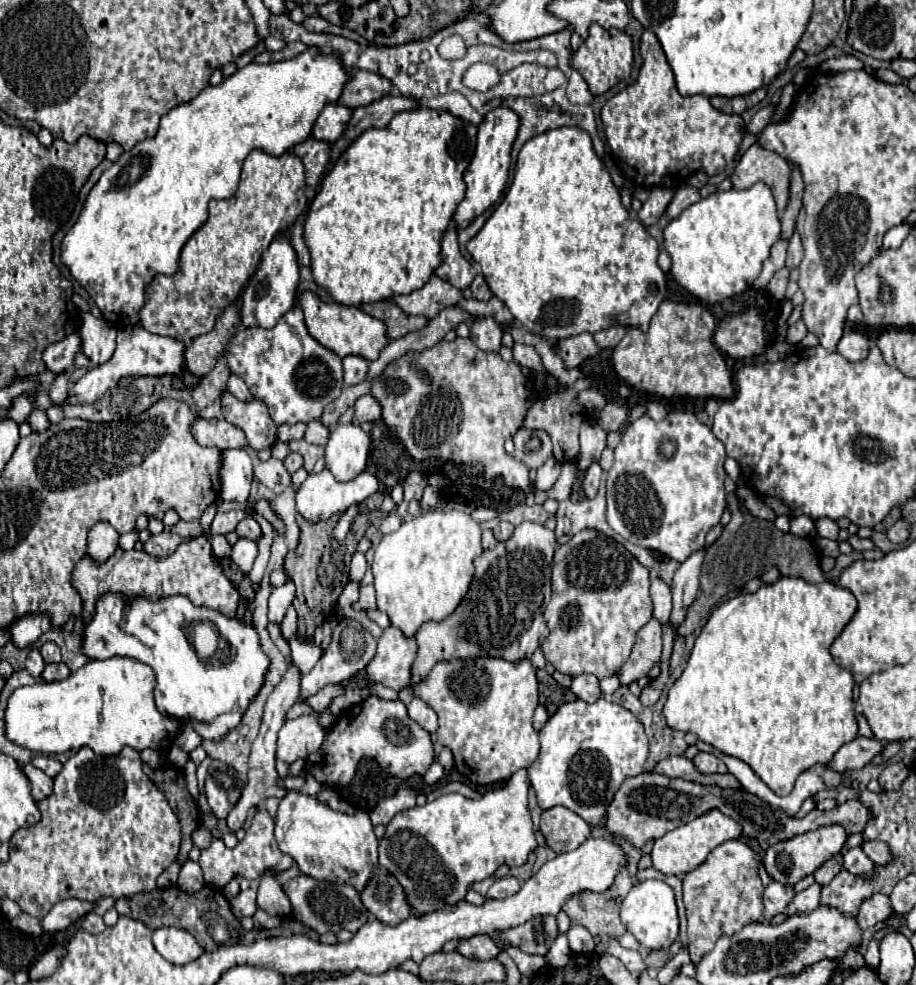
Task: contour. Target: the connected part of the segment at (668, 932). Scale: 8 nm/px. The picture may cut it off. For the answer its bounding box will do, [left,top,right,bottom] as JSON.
[620,879,678,949]

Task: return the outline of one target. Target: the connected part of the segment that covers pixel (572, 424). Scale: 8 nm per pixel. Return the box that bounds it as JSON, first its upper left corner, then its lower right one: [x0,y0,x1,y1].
[524,379,590,463]

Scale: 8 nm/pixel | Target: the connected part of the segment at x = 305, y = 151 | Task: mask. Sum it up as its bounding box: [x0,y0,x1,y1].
[292,137,330,189]

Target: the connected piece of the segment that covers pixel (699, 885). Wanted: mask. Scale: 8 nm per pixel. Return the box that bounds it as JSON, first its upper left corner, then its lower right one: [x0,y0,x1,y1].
[684,841,762,963]

